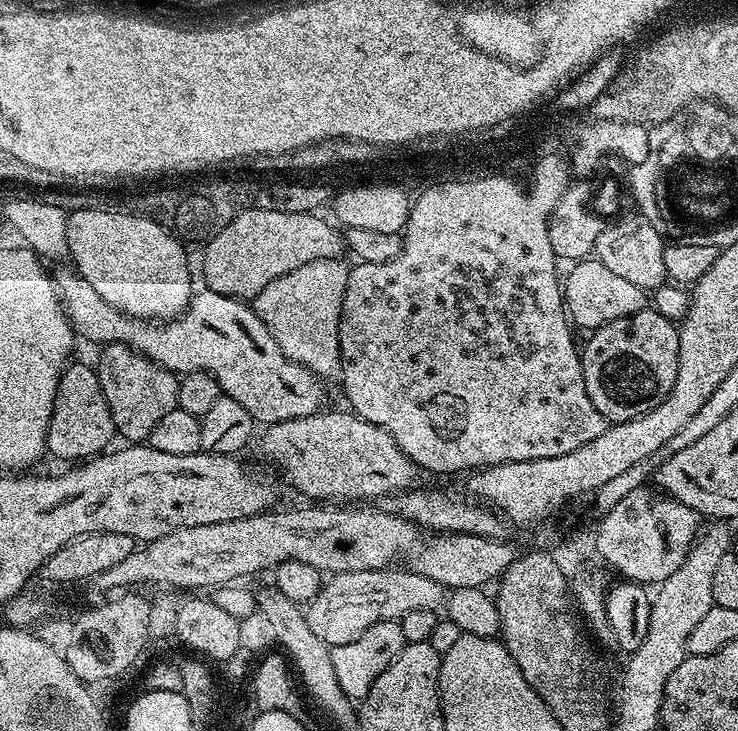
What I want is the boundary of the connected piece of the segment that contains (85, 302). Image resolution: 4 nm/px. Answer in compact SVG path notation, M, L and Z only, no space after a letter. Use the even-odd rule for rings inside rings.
M75 270L55 273L54 279L60 303L68 314L68 321L72 323L73 333L79 339L81 336L82 339L96 344L95 346L125 344L134 351L141 352L148 360L153 360L154 363L177 374L209 372L218 382L221 393L234 398L234 402L239 402L257 425L267 426L286 422L290 418L302 418L325 407L325 381L315 376L306 366L284 357L278 342L274 342L274 336L270 334L270 330L251 303L200 290L193 295L192 301L180 316L163 322L153 322L136 319L110 306L110 302L106 302L106 298L102 298L102 294L98 294L98 290L94 290L94 286L90 286L90 282L86 282L86 278L82 278Z

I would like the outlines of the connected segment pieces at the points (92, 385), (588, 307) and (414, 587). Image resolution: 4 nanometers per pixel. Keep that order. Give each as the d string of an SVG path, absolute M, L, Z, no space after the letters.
M69 363L60 376L54 398L54 410L48 427L47 455L72 460L68 462L91 460L93 456L101 455L111 445L108 443L117 436L114 418L110 418L110 406L106 406L106 394L102 394L95 367L91 363Z
M581 260L569 268L572 269L569 270L568 276L566 272L562 280L562 291L566 311L577 329L595 330L603 324L609 324L618 318L626 318L630 314L638 314L649 307L650 296L645 289L634 286L626 278L614 274L607 266L602 266L600 260Z
M389 566L378 570L350 570L329 575L321 583L318 594L303 609L310 634L322 638L329 648L354 642L374 622L401 620L410 610L436 610L446 599L446 588L413 571L411 567Z

